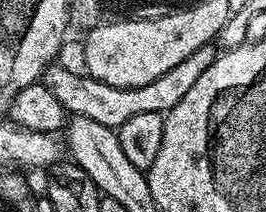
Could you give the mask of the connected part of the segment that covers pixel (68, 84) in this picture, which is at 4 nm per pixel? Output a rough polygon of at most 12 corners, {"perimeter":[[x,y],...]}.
{"perimeter":[[215,45],[138,88],[46,67],[69,115],[117,131],[142,112],[167,114],[214,64]]}

